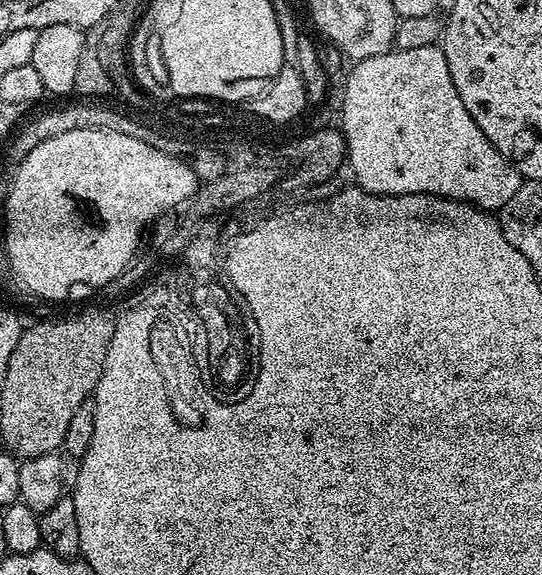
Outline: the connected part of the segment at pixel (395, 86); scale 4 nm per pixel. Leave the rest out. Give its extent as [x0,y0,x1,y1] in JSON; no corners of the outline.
[341,46,521,213]

